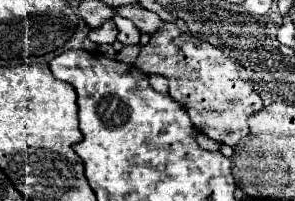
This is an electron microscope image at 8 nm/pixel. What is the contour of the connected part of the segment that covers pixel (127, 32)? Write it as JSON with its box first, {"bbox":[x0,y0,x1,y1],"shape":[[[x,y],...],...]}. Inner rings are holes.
{"bbox":[113,16,141,44],"shape":[[[115,16],[113,22],[115,22],[117,28],[119,28],[119,36],[117,36],[117,40],[119,40],[121,44],[139,44],[139,36],[141,36],[141,32],[139,32],[139,28],[137,28],[131,20],[121,18],[121,16]]]}

